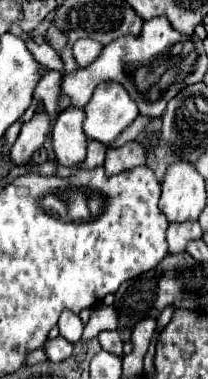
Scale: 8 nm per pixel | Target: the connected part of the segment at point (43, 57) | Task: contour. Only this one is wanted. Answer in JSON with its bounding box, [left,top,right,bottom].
[28,42,64,72]

